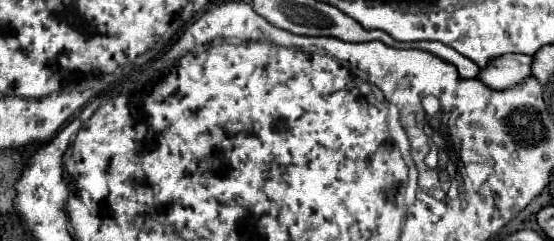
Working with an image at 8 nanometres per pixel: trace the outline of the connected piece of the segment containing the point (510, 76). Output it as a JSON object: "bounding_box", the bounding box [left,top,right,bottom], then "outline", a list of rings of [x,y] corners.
{"bounding_box":[479,54,533,90],"outline":[[[525,54],[501,56],[481,70],[479,80],[493,90],[509,90],[531,76],[531,64],[533,56]]]}

